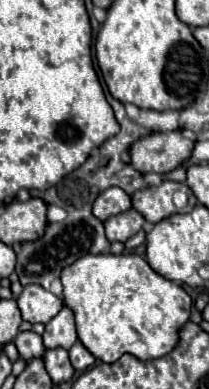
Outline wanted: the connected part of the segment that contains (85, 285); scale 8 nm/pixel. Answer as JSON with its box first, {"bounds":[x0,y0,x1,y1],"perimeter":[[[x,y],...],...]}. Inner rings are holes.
{"bounds":[63,253,193,363],"perimeter":[[[121,253],[121,255],[87,255],[75,261],[75,265],[63,269],[63,301],[75,313],[77,335],[81,343],[93,353],[93,357],[103,363],[115,363],[121,355],[129,353],[141,361],[157,359],[171,353],[179,343],[179,331],[191,317],[193,301],[183,287],[177,283],[163,279],[155,273],[149,263],[137,253]]]}

